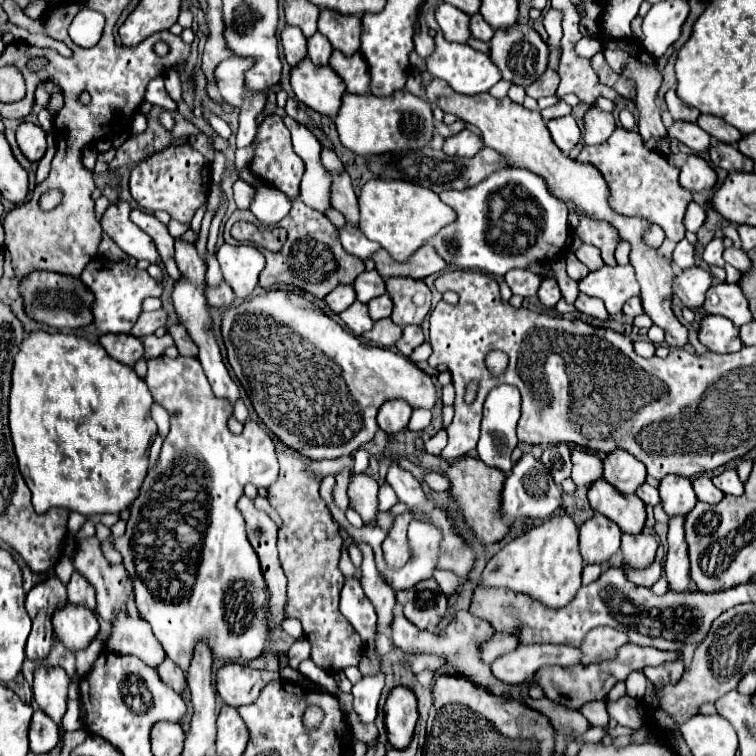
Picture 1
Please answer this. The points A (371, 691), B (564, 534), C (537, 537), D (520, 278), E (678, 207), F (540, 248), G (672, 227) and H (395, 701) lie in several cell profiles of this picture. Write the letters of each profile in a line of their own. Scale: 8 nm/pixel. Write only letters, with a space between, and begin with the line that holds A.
A
B C
D
E G
F
H

